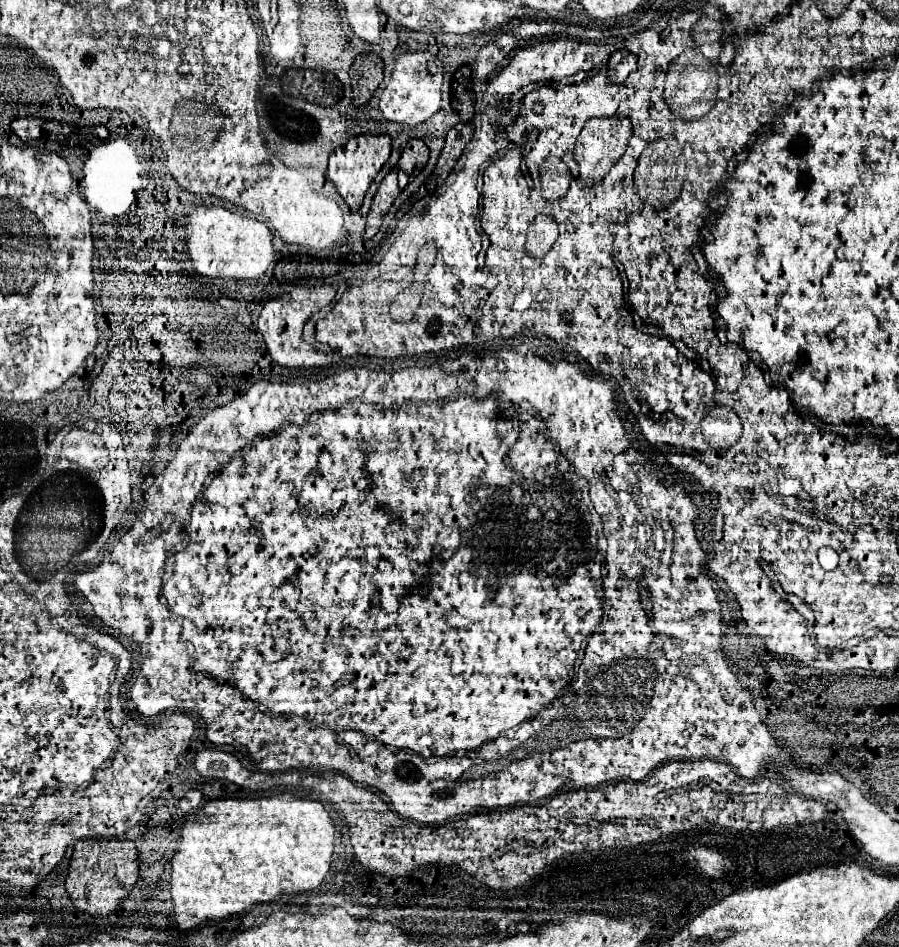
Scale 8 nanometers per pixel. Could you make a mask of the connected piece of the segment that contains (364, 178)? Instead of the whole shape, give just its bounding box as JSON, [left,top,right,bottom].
[329,135,391,211]

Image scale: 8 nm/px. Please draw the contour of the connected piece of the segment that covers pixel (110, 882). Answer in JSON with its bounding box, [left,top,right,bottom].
[65,839,139,917]

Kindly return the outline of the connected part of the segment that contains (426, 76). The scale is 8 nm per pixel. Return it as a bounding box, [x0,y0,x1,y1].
[379,51,443,125]

